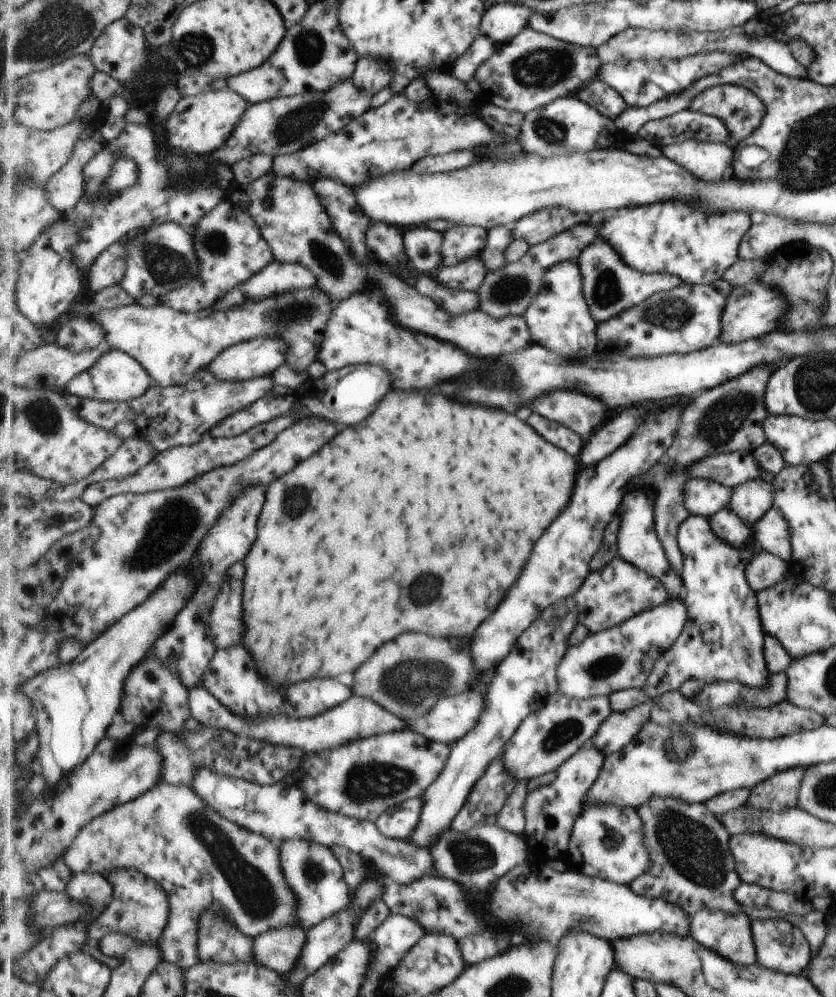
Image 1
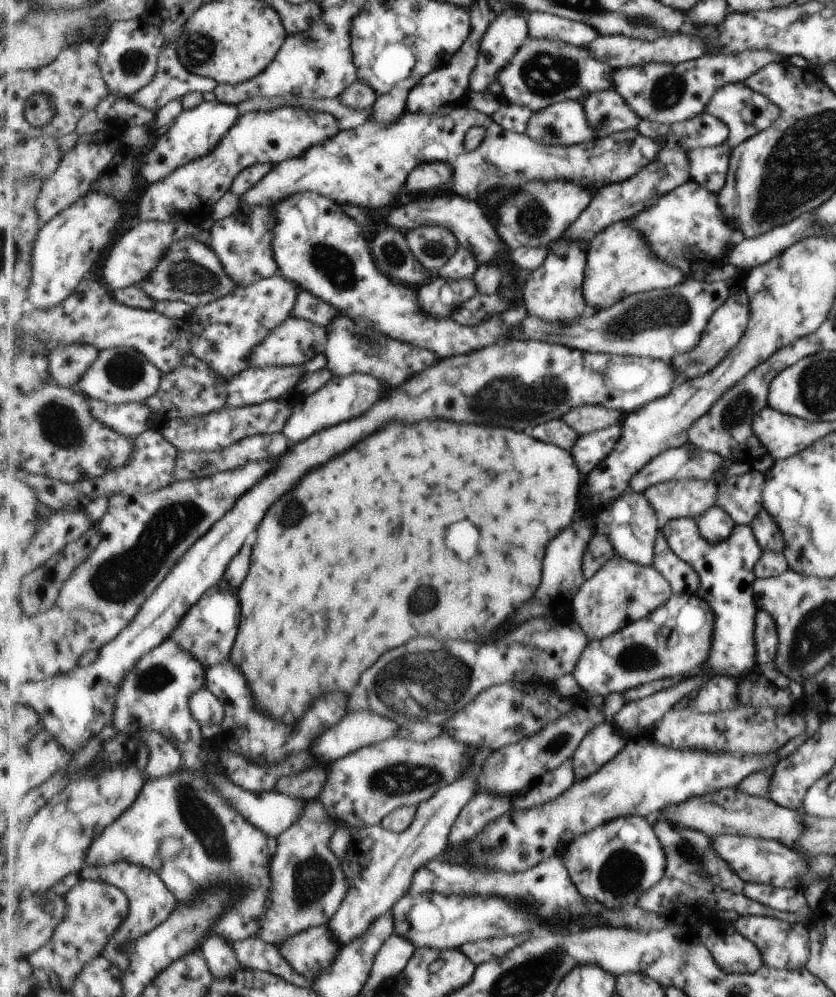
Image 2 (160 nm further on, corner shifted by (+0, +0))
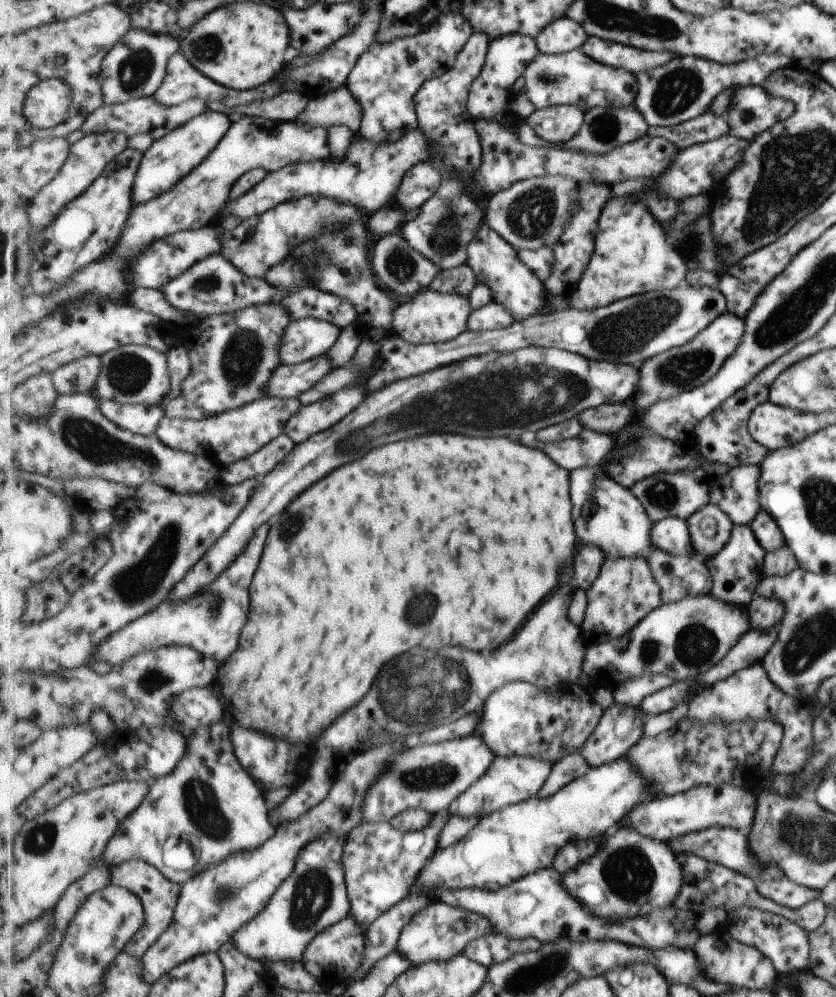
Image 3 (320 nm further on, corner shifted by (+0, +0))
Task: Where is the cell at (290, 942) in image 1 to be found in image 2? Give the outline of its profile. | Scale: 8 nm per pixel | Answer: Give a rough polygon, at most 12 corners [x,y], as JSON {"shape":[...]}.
{"shape":[[330,926],[295,935],[281,951],[315,981],[342,948]]}

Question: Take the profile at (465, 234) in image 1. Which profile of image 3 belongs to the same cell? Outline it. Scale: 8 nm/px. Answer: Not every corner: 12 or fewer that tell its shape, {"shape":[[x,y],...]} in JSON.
{"shape":[[468,265],[441,270],[431,288],[468,297],[478,285]]}

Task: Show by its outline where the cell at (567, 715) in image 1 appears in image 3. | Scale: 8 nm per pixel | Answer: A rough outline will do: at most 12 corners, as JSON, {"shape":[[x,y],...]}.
{"shape":[[497,755],[448,810],[480,819],[533,799],[555,763]]}

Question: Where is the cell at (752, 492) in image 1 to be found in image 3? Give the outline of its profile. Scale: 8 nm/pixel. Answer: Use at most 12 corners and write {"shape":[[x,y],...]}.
{"shape":[[757,465],[711,480],[711,503],[736,525],[760,511]]}

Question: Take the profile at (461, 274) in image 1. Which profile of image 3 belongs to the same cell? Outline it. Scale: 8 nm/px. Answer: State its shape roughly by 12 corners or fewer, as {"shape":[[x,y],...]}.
{"shape":[[429,288],[400,303],[392,334],[416,345],[469,330],[468,297]]}

